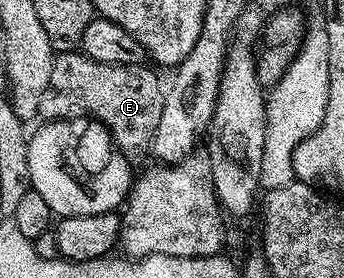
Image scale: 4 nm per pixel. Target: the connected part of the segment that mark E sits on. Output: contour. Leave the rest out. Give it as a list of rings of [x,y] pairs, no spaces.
[[[82,51],[58,53],[53,62],[53,74],[49,74],[49,86],[45,86],[45,94],[41,94],[39,116],[44,121],[65,120],[73,116],[88,116],[100,120],[109,130],[111,140],[119,153],[129,162],[136,162],[148,155],[153,134],[157,134],[157,122],[161,122],[161,106],[164,89],[159,88],[159,76],[154,67],[147,68],[143,64],[106,64],[93,62],[93,58],[83,55]]]

